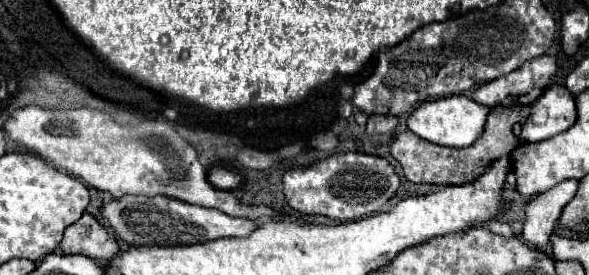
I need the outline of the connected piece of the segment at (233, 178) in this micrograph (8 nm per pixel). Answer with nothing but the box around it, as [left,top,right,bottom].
[208,167,242,189]

